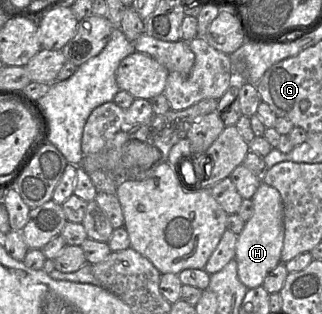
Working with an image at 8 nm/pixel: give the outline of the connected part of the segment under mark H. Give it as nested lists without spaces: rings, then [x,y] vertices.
[[[261,182],[251,200],[253,214],[238,234],[235,248],[238,278],[248,289],[261,286],[266,275],[281,262],[284,240],[283,203],[278,190]]]

